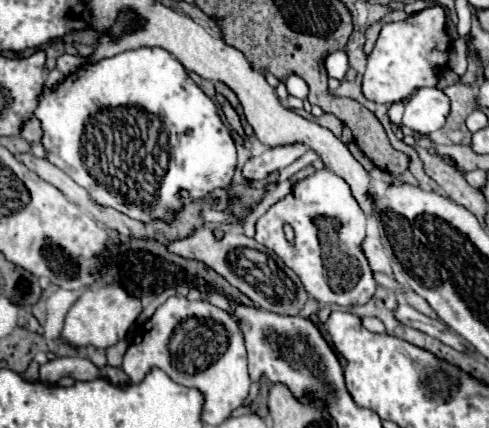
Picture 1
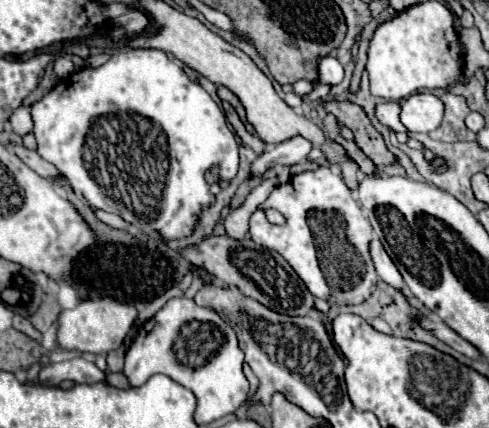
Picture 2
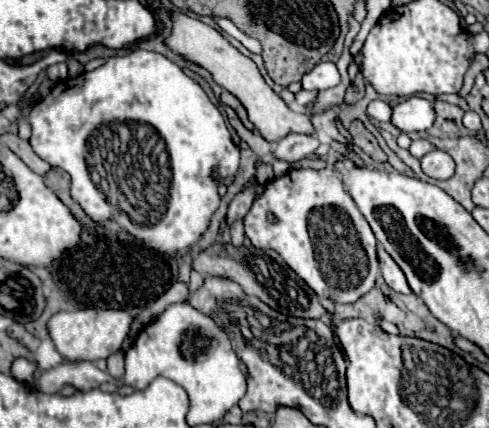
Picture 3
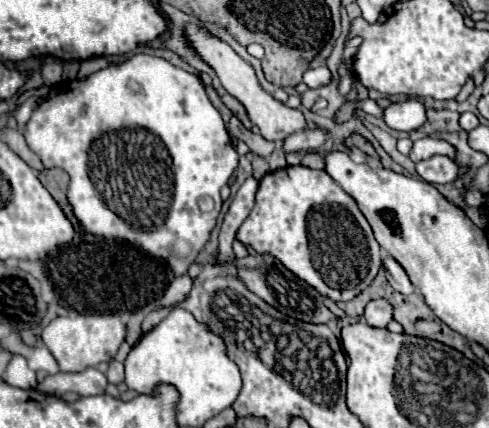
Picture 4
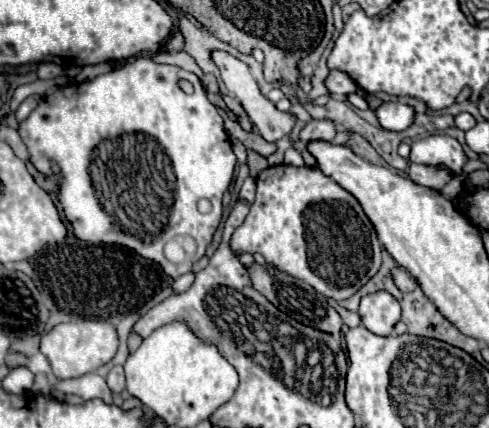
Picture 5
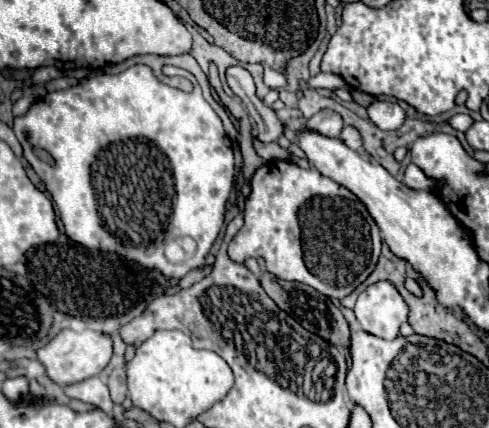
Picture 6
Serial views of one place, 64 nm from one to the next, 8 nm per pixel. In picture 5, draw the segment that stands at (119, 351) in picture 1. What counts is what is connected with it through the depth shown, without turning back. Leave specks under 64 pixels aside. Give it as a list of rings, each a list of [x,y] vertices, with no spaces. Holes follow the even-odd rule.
[[[114,366],[106,378],[108,382],[108,388],[114,392],[114,394],[122,394],[122,390],[126,388],[126,382],[124,382],[124,370],[122,366]]]

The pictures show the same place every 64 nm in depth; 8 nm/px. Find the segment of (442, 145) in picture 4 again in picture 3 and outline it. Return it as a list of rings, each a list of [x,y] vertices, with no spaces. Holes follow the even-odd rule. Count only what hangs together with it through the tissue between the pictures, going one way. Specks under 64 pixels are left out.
[[[414,140],[412,146],[410,146],[410,154],[412,154],[414,158],[422,158],[424,154],[428,154],[428,152],[434,150],[434,148],[436,148],[436,146],[430,144],[428,140]]]

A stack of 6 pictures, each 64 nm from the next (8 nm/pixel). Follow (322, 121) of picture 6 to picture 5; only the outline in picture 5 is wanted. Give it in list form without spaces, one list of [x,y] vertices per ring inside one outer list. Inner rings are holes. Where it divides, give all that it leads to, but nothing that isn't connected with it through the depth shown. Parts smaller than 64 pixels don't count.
[[[324,118],[324,120],[310,120],[302,132],[300,140],[310,142],[310,140],[334,140],[336,136],[336,122]]]

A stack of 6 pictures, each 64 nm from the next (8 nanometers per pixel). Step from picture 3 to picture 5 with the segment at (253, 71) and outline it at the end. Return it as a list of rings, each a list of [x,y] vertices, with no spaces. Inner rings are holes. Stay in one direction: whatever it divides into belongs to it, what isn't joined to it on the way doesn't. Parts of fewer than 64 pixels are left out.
[[[214,52],[212,56],[214,56],[214,62],[216,62],[218,68],[220,68],[220,74],[222,74],[222,80],[224,80],[224,84],[226,84],[228,92],[230,92],[236,100],[240,100],[240,104],[242,104],[244,110],[248,112],[250,120],[252,120],[254,126],[258,128],[260,136],[262,136],[264,140],[268,140],[268,142],[276,142],[276,140],[280,140],[282,136],[288,136],[290,130],[292,130],[292,126],[294,126],[294,122],[296,122],[296,118],[294,118],[292,114],[288,114],[288,112],[276,110],[276,106],[274,106],[266,96],[260,94],[258,84],[256,84],[256,80],[254,80],[252,74],[250,74],[250,68],[248,68],[244,62],[240,62],[238,58],[234,58],[234,56],[226,54],[226,52]]]

